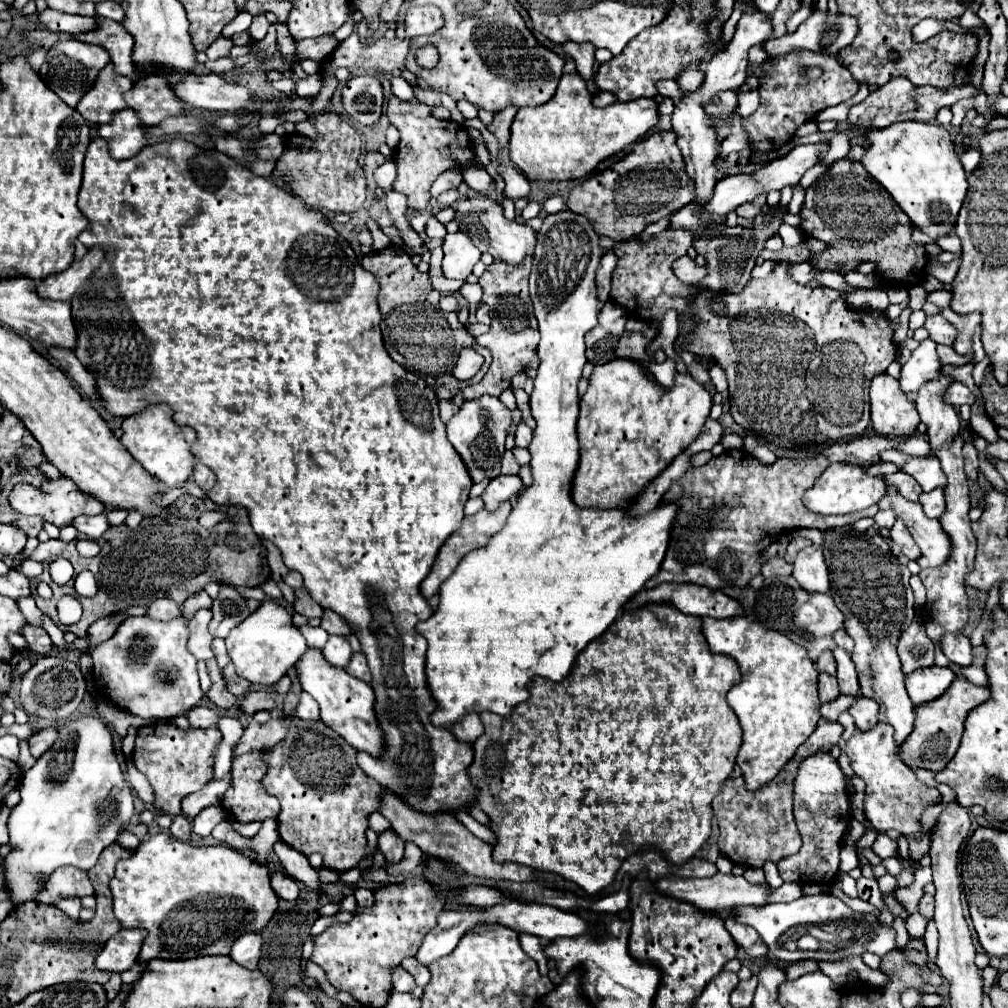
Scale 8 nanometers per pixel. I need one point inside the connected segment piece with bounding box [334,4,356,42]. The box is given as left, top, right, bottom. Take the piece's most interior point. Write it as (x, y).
(346, 29)

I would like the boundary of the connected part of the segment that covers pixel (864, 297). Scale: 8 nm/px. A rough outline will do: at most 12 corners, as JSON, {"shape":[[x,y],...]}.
{"shape":[[859,289],[845,297],[851,307],[883,313],[889,305],[883,289]]}

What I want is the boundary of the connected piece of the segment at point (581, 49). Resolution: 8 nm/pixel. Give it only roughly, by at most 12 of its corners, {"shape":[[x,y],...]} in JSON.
{"shape":[[565,43],[577,71],[589,81],[595,63],[593,43]]}

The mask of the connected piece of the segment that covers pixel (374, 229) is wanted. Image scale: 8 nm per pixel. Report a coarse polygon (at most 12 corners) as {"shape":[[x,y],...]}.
{"shape":[[372,218],[367,228],[372,235],[373,251],[391,245],[390,239]]}

